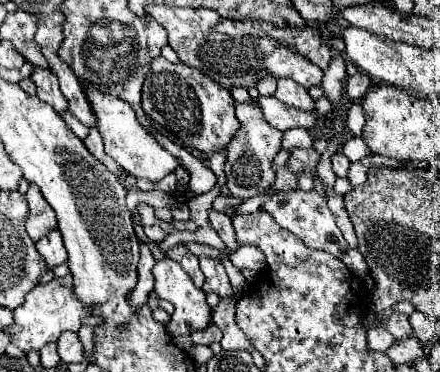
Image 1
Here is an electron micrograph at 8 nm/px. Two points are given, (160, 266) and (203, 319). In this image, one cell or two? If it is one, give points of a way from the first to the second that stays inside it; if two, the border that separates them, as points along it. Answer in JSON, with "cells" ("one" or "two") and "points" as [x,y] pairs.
{"cells":"one","points":[[168,294],[202,316]]}

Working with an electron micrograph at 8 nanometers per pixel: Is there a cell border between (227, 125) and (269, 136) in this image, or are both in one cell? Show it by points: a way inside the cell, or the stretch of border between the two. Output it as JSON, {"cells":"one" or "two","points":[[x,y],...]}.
{"cells":"two","points":[[226,150],[226,148],[229,146],[229,143],[234,139],[234,136],[239,132],[240,129],[239,120],[235,115],[234,102]]}

